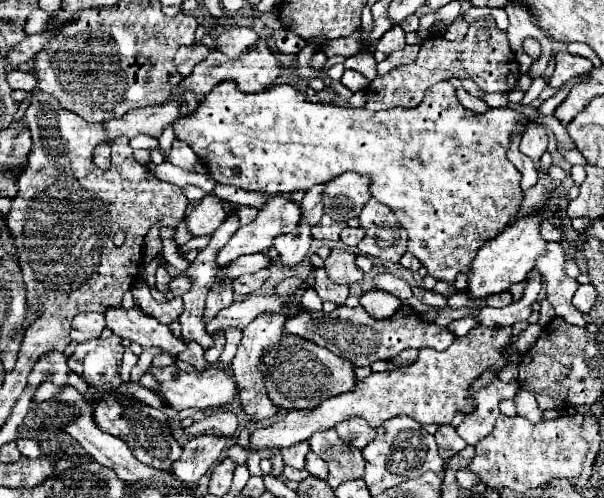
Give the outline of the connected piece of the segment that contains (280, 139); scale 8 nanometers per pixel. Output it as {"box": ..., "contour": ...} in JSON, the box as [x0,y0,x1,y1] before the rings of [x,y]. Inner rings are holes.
{"box":[173,80,531,282],"contour":[[[225,80],[219,82],[195,108],[195,112],[189,112],[185,116],[181,116],[177,122],[173,122],[173,130],[175,130],[175,138],[185,142],[197,156],[199,160],[205,164],[205,168],[209,170],[209,174],[219,182],[219,184],[227,184],[227,186],[237,186],[249,192],[267,192],[271,196],[277,194],[289,194],[295,190],[309,190],[309,186],[315,186],[317,182],[327,182],[343,172],[357,172],[357,174],[367,174],[373,180],[373,198],[385,206],[389,206],[393,210],[393,214],[397,216],[399,224],[407,230],[409,234],[409,252],[419,258],[419,262],[427,268],[427,272],[439,280],[447,280],[453,282],[455,276],[459,272],[469,272],[471,262],[477,254],[477,250],[483,246],[483,242],[495,238],[499,232],[503,232],[503,228],[509,224],[511,216],[517,214],[517,210],[521,208],[523,202],[523,192],[521,192],[521,174],[519,170],[507,160],[507,150],[511,144],[511,136],[515,128],[527,128],[531,124],[529,116],[519,114],[511,108],[491,108],[485,114],[475,114],[467,108],[463,108],[457,100],[455,94],[455,86],[449,82],[439,82],[435,86],[431,86],[425,92],[423,102],[417,108],[389,108],[389,110],[379,110],[379,112],[367,112],[365,108],[339,108],[339,106],[331,106],[331,104],[315,104],[305,100],[305,96],[289,84],[277,84],[271,86],[267,90],[255,92],[255,94],[245,94],[237,88],[237,84],[233,80]]]}

